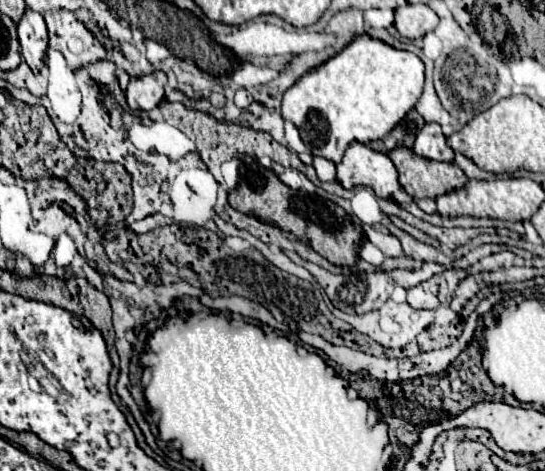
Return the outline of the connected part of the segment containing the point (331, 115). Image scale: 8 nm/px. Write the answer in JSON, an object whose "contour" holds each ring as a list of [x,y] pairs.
{"contour":[[[369,34],[355,36],[351,44],[347,44],[339,54],[331,56],[327,62],[319,64],[311,72],[303,74],[293,86],[289,86],[283,94],[281,114],[285,120],[293,122],[299,128],[299,134],[311,154],[323,156],[331,162],[339,162],[345,146],[357,140],[369,144],[371,140],[383,138],[387,132],[395,128],[403,120],[403,116],[415,106],[423,92],[423,62],[407,50],[397,50],[383,40],[377,40]]]}

